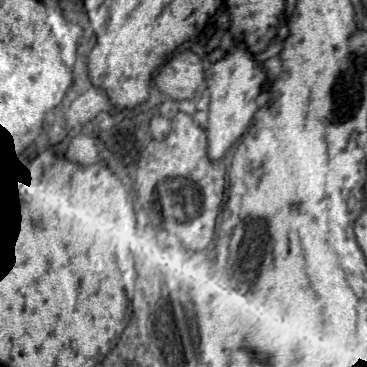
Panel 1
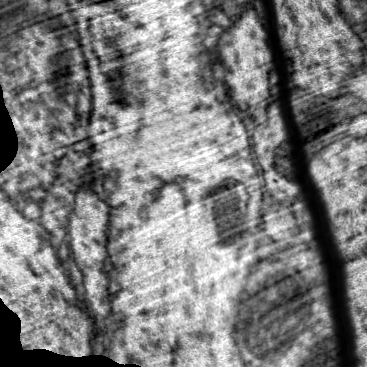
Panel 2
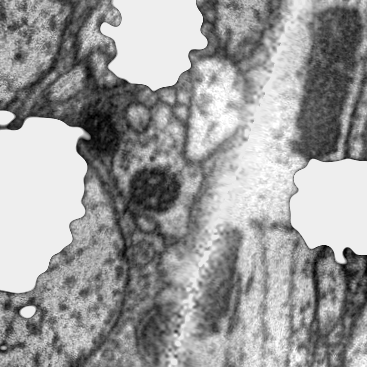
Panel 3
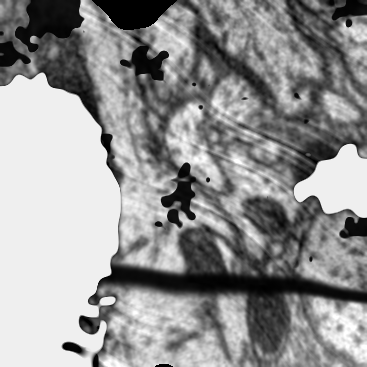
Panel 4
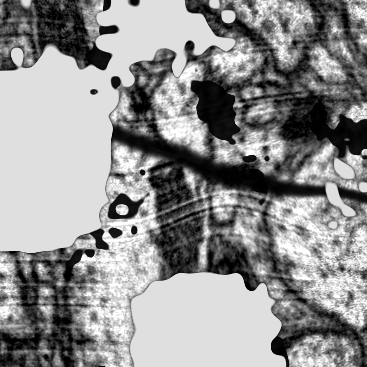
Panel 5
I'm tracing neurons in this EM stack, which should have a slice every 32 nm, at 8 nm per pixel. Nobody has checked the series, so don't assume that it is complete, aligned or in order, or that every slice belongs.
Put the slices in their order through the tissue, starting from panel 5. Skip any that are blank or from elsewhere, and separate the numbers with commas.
5, 4, 3, 1, 2

